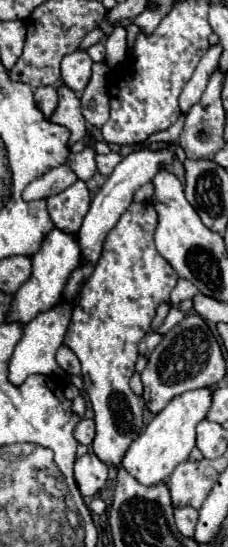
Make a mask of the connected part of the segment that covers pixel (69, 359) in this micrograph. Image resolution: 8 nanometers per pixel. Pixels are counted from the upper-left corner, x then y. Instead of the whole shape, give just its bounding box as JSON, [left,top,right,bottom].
[56,346,80,374]

